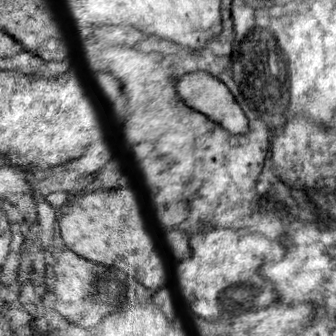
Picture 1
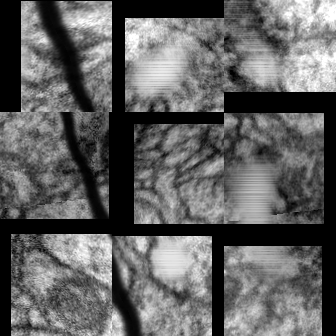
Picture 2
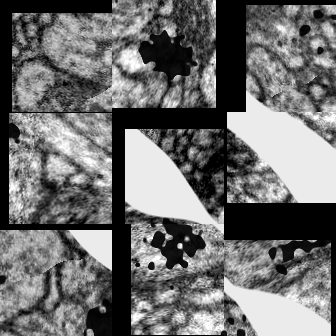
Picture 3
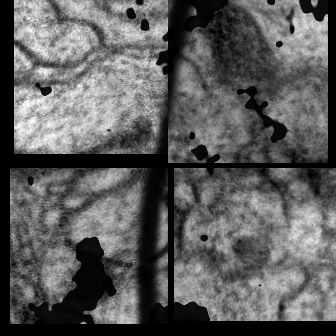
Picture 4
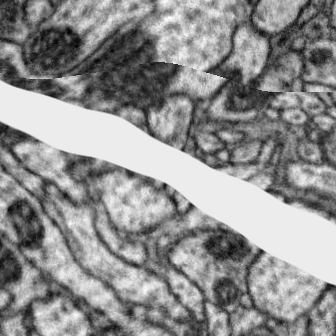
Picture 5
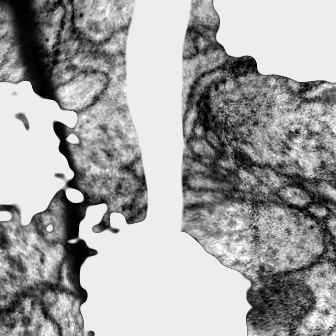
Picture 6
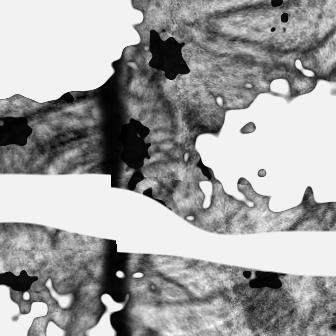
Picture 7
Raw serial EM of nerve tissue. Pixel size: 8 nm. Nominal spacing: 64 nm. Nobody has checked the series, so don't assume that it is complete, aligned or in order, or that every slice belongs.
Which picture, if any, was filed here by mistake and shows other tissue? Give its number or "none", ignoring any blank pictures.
5

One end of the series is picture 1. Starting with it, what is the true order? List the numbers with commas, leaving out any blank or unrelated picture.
1, 6, 4, 3, 7, 2

